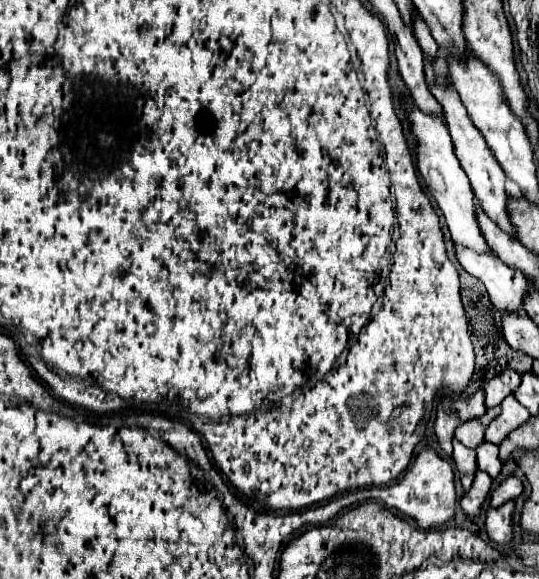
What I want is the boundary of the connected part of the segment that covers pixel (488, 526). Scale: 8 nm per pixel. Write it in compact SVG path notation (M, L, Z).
M509 500L499 508L489 508L485 512L485 532L491 542L509 544L511 542L511 516L515 502Z

